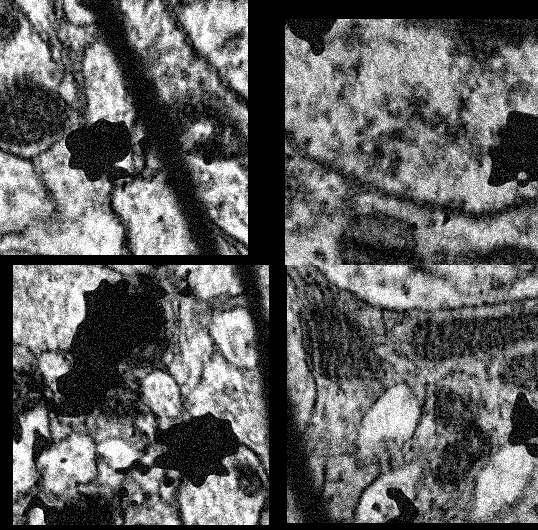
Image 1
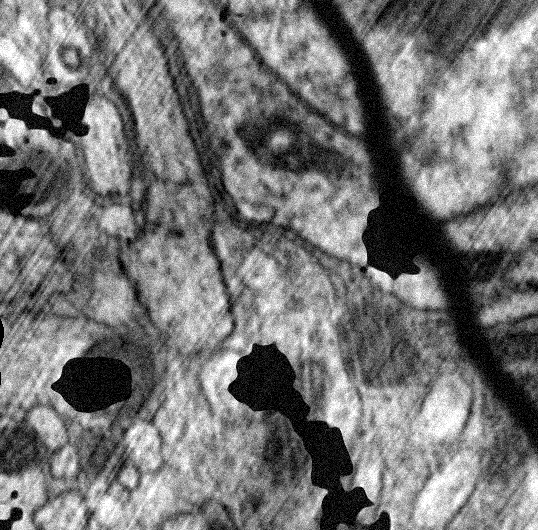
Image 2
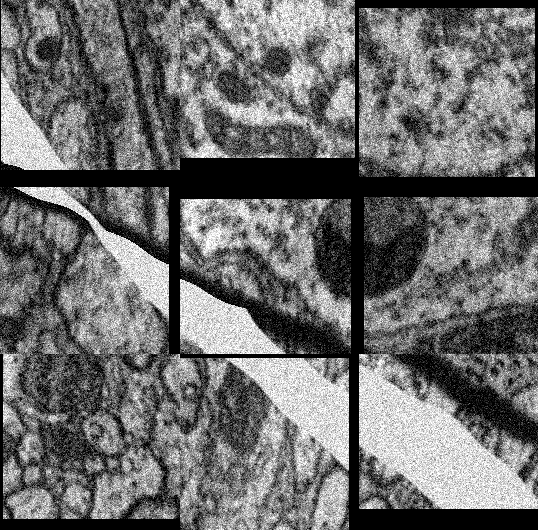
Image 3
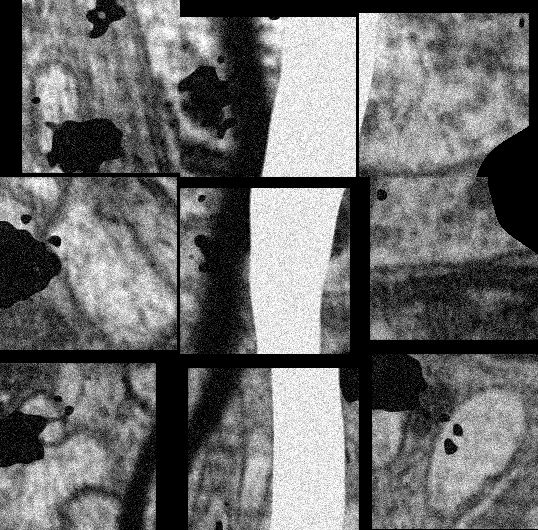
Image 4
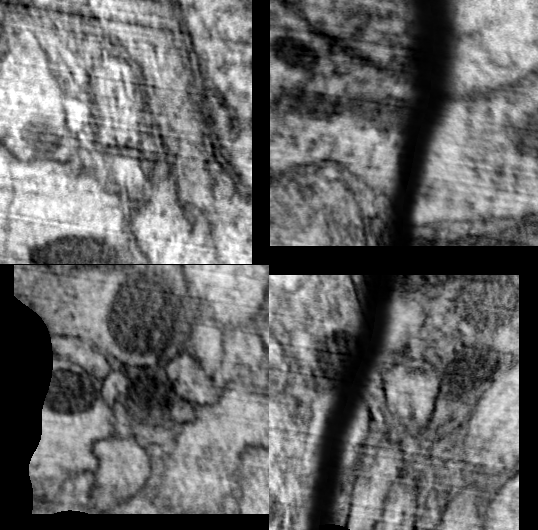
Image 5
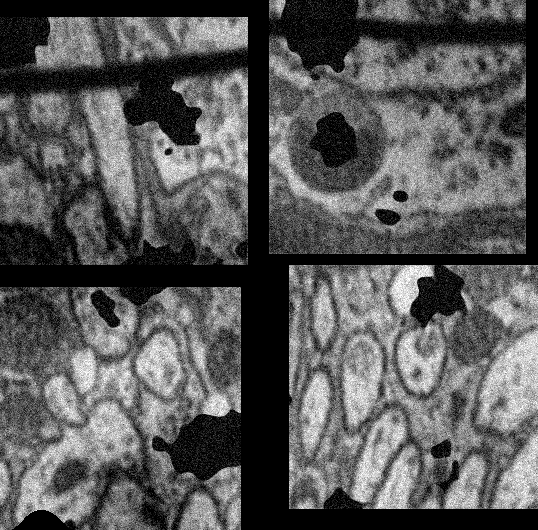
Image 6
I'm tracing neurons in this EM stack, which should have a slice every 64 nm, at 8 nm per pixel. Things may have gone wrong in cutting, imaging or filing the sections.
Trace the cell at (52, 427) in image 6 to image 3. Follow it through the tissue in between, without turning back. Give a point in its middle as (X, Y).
(94, 463)

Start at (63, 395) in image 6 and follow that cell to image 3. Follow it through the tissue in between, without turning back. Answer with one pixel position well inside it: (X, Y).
(102, 430)

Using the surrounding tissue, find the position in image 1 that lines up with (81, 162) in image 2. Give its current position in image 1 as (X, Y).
(81, 104)

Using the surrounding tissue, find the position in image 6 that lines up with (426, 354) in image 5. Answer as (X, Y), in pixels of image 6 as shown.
(433, 327)

